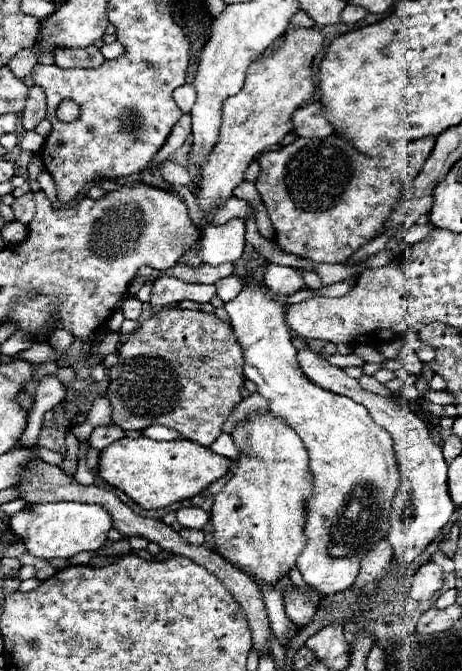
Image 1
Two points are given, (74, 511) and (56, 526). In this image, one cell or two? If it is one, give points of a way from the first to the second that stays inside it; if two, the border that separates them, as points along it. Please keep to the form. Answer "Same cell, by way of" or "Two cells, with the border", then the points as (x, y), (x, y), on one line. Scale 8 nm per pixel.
Same cell, by way of (61, 516)

